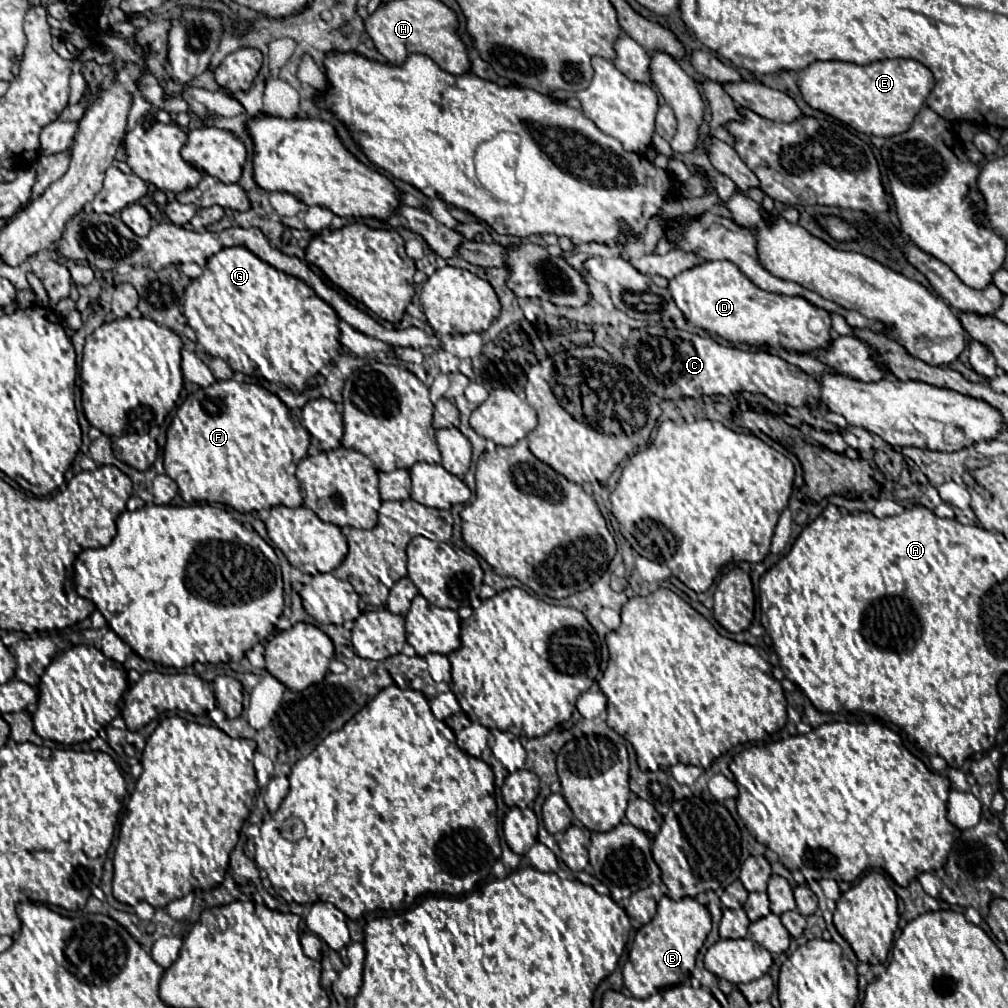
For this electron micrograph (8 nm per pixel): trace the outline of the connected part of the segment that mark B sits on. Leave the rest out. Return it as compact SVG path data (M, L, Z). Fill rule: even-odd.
M662 898L656 916L636 932L628 962L622 968L624 986L634 998L648 998L662 988L670 988L688 980L694 970L694 960L710 932L710 912L694 898Z

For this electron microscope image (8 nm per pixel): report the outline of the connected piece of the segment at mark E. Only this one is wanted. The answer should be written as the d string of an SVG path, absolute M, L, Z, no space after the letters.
M906 58L878 60L866 66L832 62L832 66L808 66L798 72L798 88L810 108L830 114L868 136L894 136L906 132L916 112L924 106L932 86L932 72L924 64Z

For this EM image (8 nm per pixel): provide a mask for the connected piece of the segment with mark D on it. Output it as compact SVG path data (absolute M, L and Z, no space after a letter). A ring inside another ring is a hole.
M728 260L702 262L688 272L672 278L668 290L686 320L694 326L718 334L728 342L746 342L750 346L782 346L790 352L824 350L832 342L830 314L804 298L772 294L752 284L736 264Z

